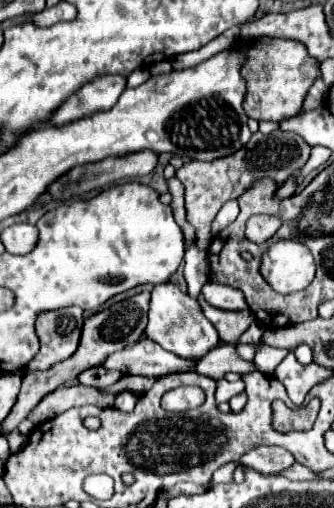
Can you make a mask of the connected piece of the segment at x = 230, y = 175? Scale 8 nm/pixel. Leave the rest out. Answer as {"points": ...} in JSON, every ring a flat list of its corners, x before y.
{"points":[[276,130,272,134,262,134,256,132,248,140,246,146,236,150,230,156,216,158,212,162,202,162,202,160,188,160,184,162,182,168,176,170,176,176,184,184,184,198,186,198,186,218,188,222,196,228,196,244,200,250,208,250,210,246,210,224,218,210,228,202,240,198,246,190,250,190,258,180,262,178,272,178,274,182,282,184,286,182,292,174,298,174,298,170,308,162,310,158,310,146,306,142,290,144,282,142,284,132]]}

